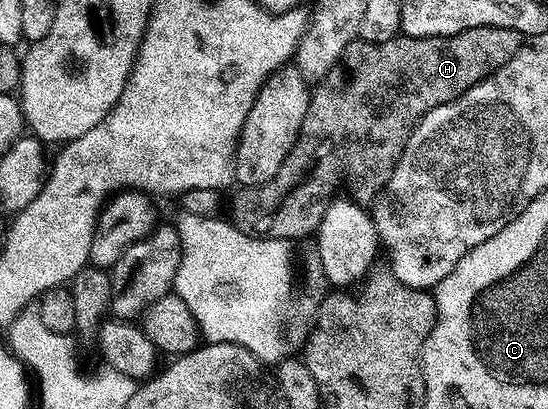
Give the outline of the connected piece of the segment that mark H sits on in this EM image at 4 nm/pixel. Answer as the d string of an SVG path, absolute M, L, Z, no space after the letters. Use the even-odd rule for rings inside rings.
M487 25L460 31L451 37L399 35L387 41L356 39L348 43L342 52L342 60L313 86L308 115L304 115L300 135L292 151L288 151L288 159L280 163L280 171L263 185L237 190L239 193L230 201L230 224L249 237L310 237L324 219L326 206L335 194L334 184L341 176L346 179L349 196L356 204L373 206L388 179L392 179L392 171L396 171L396 163L404 155L404 147L420 118L444 103L455 101L478 81L486 80L501 65L508 63L523 44L523 38L516 30Z

